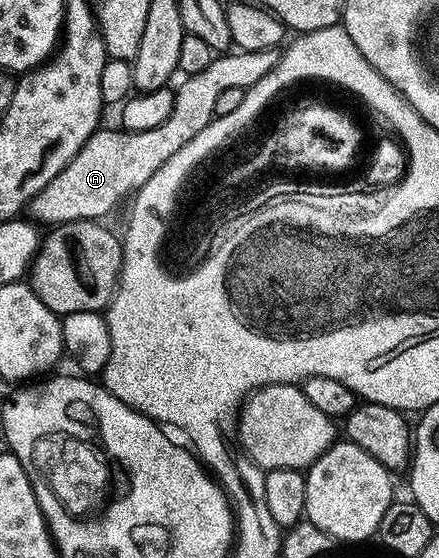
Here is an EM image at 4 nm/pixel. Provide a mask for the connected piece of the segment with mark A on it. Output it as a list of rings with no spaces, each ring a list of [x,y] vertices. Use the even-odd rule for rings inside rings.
[[[280,47],[269,51],[231,52],[216,57],[209,68],[184,79],[185,82],[176,91],[173,114],[157,130],[129,133],[117,128],[99,129],[66,170],[51,181],[45,191],[34,197],[27,208],[30,219],[50,226],[105,220],[125,198],[130,199],[143,189],[175,154],[212,123],[216,118],[219,96],[230,88],[248,91],[275,70],[282,58]]]

